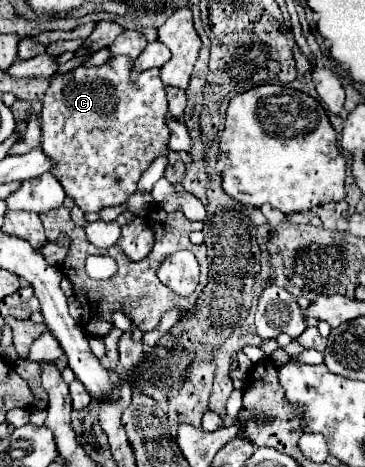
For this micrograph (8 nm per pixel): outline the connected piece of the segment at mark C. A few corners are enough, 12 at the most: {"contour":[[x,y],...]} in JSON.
{"contour":[[158,69],[56,75],[42,149],[84,213],[168,155]]}

